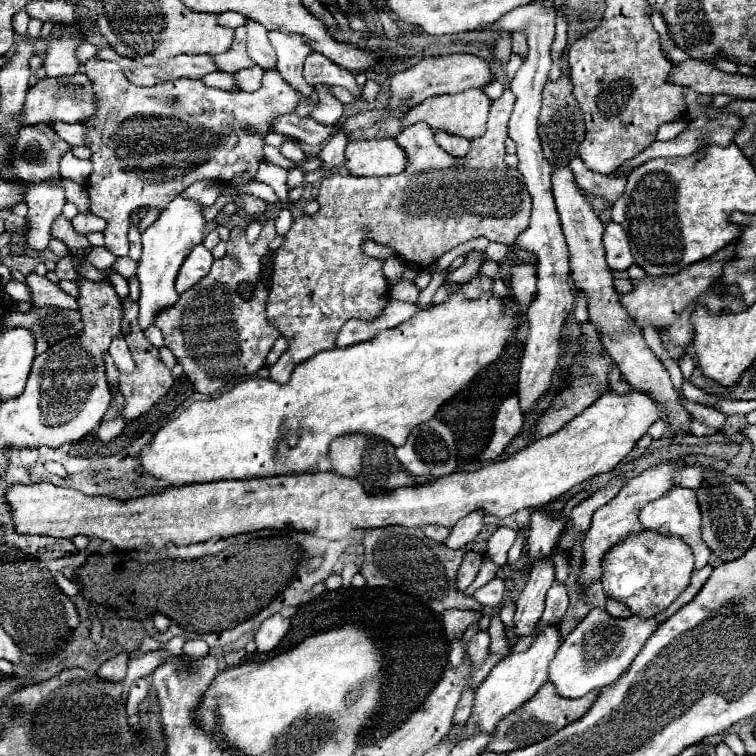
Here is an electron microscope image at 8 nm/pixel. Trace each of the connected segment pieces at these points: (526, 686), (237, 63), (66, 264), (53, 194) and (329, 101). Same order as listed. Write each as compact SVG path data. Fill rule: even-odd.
M545 627L543 633L533 641L533 645L517 655L509 655L505 659L501 659L491 673L487 675L487 679L477 687L475 691L475 705L471 711L471 717L467 719L465 725L453 725L447 735L443 737L443 743L449 741L453 745L463 743L463 739L467 739L469 735L477 735L477 733L495 733L497 723L507 717L509 713L513 713L517 707L521 707L525 701L529 701L535 691L539 691L539 687L547 681L549 673L549 661L555 657L555 651L559 649L559 631L555 627Z
M243 27L235 29L235 43L231 45L231 51L225 51L219 55L209 55L209 57L213 59L217 69L229 71L229 73L237 73L241 69L255 65L253 59L249 59L247 51L245 51L245 29Z
M67 253L65 257L61 257L55 265L55 275L59 279L69 279L69 281L75 281L77 277L77 271L75 271L75 265L73 265L73 253Z
M31 183L27 187L25 203L29 207L29 231L25 233L27 245L35 251L43 251L51 239L51 223L61 215L65 205L65 193L59 187Z
M317 85L315 89L319 95L319 103L313 107L309 117L323 125L337 125L341 119L341 113L343 113L343 103L339 99L335 99L323 85Z

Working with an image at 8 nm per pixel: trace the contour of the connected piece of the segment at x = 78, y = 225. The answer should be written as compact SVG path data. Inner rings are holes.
M79 213L71 222L74 230L81 235L87 235L90 232L103 232L107 227L107 222L104 219L92 213Z

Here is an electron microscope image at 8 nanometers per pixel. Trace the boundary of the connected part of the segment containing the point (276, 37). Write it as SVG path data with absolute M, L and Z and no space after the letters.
M269 31L269 41L277 51L277 71L283 79L305 97L313 93L313 87L303 79L303 63L309 53L315 53L311 43L307 43L301 35L287 35L281 31Z

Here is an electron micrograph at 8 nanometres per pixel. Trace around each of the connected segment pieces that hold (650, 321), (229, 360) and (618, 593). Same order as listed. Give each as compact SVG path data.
M732 242L725 248L718 251L713 256L699 261L699 263L691 263L691 267L685 267L683 271L671 275L671 277L655 277L655 275L647 275L643 279L633 279L633 289L629 293L619 293L619 303L623 303L623 307L627 307L627 313L631 315L631 319L635 319L635 323L639 323L639 327L643 325L653 325L657 331L669 327L675 319L679 319L679 315L697 301L697 297L711 289L713 283L717 283L717 279L723 273L723 267L733 258L736 243Z
M271 219L263 223L255 243L247 241L243 227L231 227L227 255L213 261L211 271L195 287L187 289L175 307L167 307L159 317L155 315L155 325L163 331L165 345L183 365L185 375L199 393L215 393L235 377L255 375L281 335L267 319L265 305L269 291L261 281L261 259L275 237L275 221Z
M641 531L607 551L601 583L607 597L625 603L633 615L653 617L665 611L689 585L693 555L679 537L663 537L657 531Z

